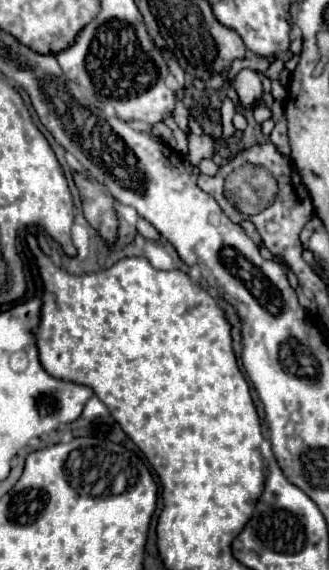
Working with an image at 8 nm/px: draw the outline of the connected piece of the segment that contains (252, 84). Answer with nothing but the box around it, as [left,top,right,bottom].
[233,68,263,108]

